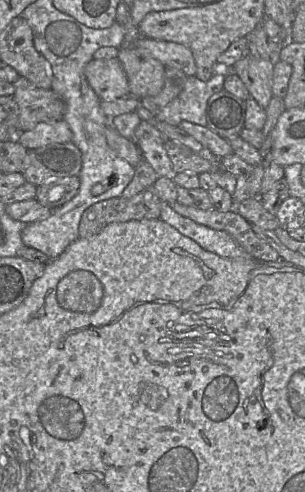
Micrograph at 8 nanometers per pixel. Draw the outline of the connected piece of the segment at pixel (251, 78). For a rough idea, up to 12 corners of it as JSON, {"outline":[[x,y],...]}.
{"outline":[[245,55],[232,67],[263,109],[273,97],[273,62]]}

